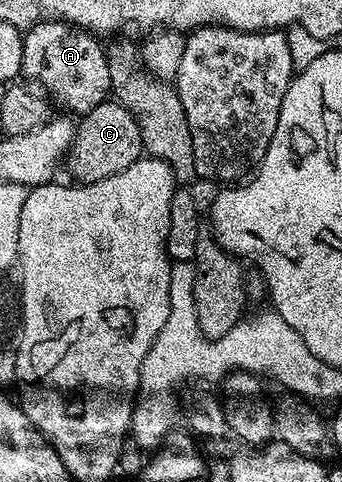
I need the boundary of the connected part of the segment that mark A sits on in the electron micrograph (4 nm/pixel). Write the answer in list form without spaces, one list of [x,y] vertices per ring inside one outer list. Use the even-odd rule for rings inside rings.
[[[41,20],[27,29],[23,38],[22,73],[25,77],[33,76],[45,88],[47,99],[55,107],[57,104],[68,112],[83,114],[109,99],[112,83],[108,53],[93,33],[63,20]]]

